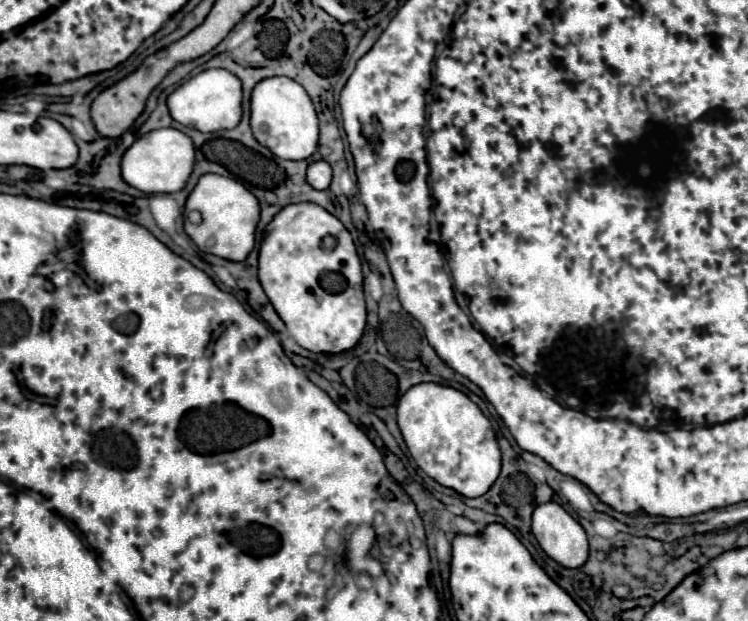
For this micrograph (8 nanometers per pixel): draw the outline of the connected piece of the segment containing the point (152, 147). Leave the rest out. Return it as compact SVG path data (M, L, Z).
M157 129L139 137L123 155L123 179L143 193L177 193L193 173L195 145L177 129Z

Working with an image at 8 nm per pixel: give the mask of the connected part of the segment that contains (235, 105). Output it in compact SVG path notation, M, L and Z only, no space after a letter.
M225 69L201 71L199 75L191 77L181 87L177 87L167 99L171 117L201 133L217 133L223 129L237 127L241 121L241 115L243 115L241 103L243 103L241 81L237 75L233 75L231 71L225 71Z

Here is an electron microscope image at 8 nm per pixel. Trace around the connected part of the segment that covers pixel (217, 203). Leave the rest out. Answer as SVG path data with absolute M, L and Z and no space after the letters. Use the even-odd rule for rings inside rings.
M207 173L199 177L195 189L187 197L185 211L189 213L193 209L201 211L203 221L199 225L185 221L185 233L195 241L201 251L229 261L247 259L247 255L255 247L255 229L259 223L259 201L251 191L247 191L237 179Z

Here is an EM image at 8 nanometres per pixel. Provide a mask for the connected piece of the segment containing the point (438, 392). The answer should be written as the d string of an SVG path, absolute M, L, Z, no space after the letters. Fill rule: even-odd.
M419 383L411 387L411 391L403 395L403 399L399 399L397 421L411 457L431 479L435 479L443 487L451 487L463 497L481 497L483 493L489 491L489 487L499 477L501 453L499 453L496 433L493 433L493 427L489 419L481 413L481 409L461 391L437 383Z

